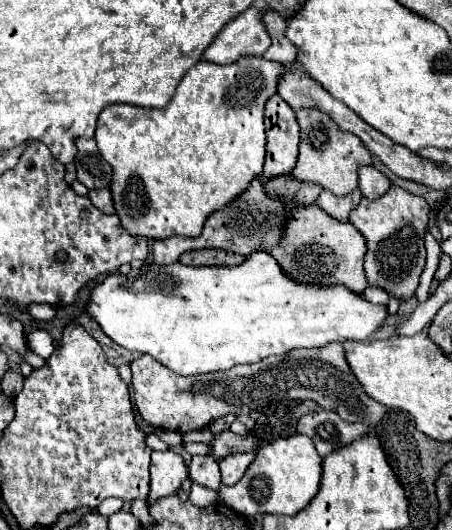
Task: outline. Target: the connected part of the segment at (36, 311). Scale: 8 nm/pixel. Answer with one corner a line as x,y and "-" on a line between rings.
29,305
27,313
39,321
49,321
55,317
55,307
53,305

